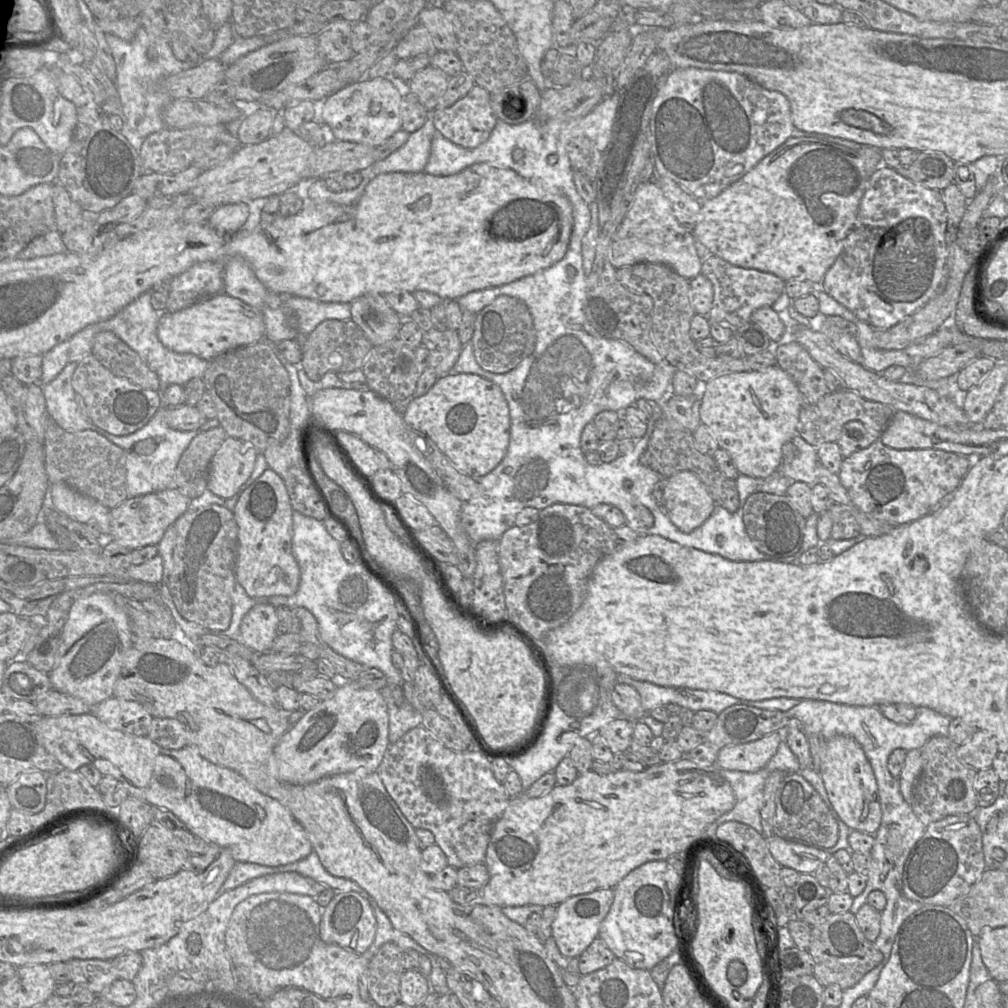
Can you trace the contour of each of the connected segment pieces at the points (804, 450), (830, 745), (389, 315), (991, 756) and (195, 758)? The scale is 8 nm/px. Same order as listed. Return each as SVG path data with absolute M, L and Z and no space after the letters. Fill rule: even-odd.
M798 435L792 438L791 443L797 448L797 456L791 463L781 463L773 475L785 476L792 481L802 481L808 485L818 484L817 466L819 460L817 448Z
M837 735L826 741L824 756L819 768L835 818L843 821L851 830L859 830L874 835L882 818L876 778L863 748L850 736Z
M367 294L350 303L351 320L373 346L385 344L399 333L402 316L394 311L381 294Z
M978 730L957 747L956 755L965 765L979 771L991 768L999 752L996 737L990 732Z
M93 713L46 716L35 723L35 732L45 749L63 768L78 771L87 764L95 766L103 776L110 775L124 784L130 796L153 807L171 811L208 842L231 851L236 862L265 866L281 866L307 857L313 846L304 826L278 800L263 794L238 772L219 766L187 745L178 750L165 749L148 736L136 736L113 729Z

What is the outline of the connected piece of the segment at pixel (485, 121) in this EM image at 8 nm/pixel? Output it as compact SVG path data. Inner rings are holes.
M478 85L473 86L464 97L450 107L435 109L430 113L436 133L439 133L455 145L466 149L474 149L485 143L498 121L491 107L490 93Z

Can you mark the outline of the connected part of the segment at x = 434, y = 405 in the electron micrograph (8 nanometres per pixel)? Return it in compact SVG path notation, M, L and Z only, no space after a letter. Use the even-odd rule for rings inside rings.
M450 372L438 378L423 396L412 397L402 409L405 423L424 433L461 473L480 479L504 458L509 441L511 419L501 388L471 373Z

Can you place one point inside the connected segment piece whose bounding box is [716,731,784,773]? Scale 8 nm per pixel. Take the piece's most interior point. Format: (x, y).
(750, 757)

